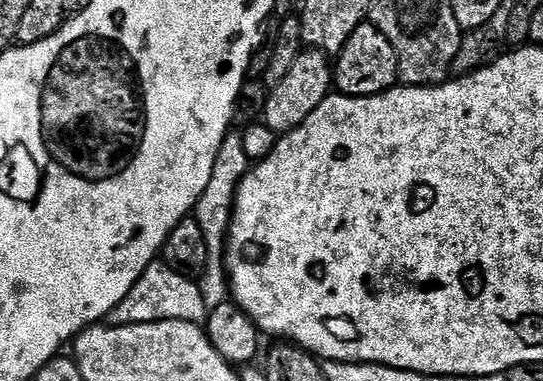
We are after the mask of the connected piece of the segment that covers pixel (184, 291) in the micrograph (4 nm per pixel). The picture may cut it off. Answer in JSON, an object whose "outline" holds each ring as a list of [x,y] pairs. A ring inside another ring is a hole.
{"outline":[[[156,260],[149,268],[145,268],[141,280],[137,280],[137,284],[129,288],[129,296],[125,296],[125,300],[121,300],[121,304],[111,310],[109,322],[112,326],[149,324],[161,320],[185,320],[203,324],[207,321],[208,313],[205,296],[201,296],[198,281],[181,276],[173,272],[173,268]]]}

